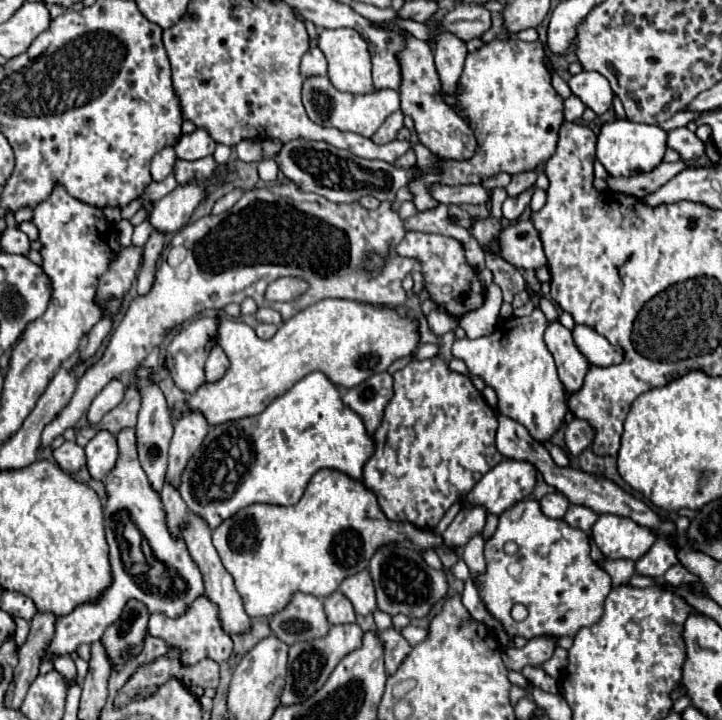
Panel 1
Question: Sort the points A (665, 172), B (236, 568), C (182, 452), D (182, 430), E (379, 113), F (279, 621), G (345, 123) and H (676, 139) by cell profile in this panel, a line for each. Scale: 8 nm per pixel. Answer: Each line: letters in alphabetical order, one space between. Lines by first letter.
A
B
C D
E G
F
H

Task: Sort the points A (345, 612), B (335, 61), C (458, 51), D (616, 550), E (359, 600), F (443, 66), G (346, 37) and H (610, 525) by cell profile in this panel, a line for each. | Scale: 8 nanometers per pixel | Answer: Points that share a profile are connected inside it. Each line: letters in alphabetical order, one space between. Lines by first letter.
A
B G
C F
D H
E

